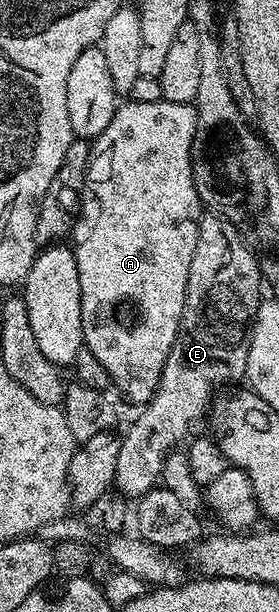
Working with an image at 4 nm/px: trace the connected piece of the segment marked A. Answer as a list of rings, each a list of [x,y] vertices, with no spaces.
[[[130,99],[128,103],[122,103],[118,107],[107,130],[103,130],[103,134],[99,134],[97,139],[92,141],[89,169],[85,171],[85,182],[88,195],[90,192],[94,202],[97,203],[97,212],[91,213],[89,217],[87,217],[88,215],[84,217],[84,220],[86,219],[85,229],[82,232],[77,230],[72,233],[71,247],[79,270],[83,346],[87,350],[91,350],[91,354],[95,354],[95,358],[99,358],[99,363],[107,370],[114,389],[118,388],[131,403],[137,404],[136,406],[144,406],[149,403],[156,392],[156,387],[159,386],[160,375],[163,374],[164,363],[167,362],[167,354],[171,354],[171,346],[177,337],[187,294],[187,274],[191,270],[191,258],[195,255],[197,227],[203,215],[203,205],[192,178],[192,146],[197,129],[196,107],[193,104],[167,102],[162,99],[155,102],[139,102]]]

